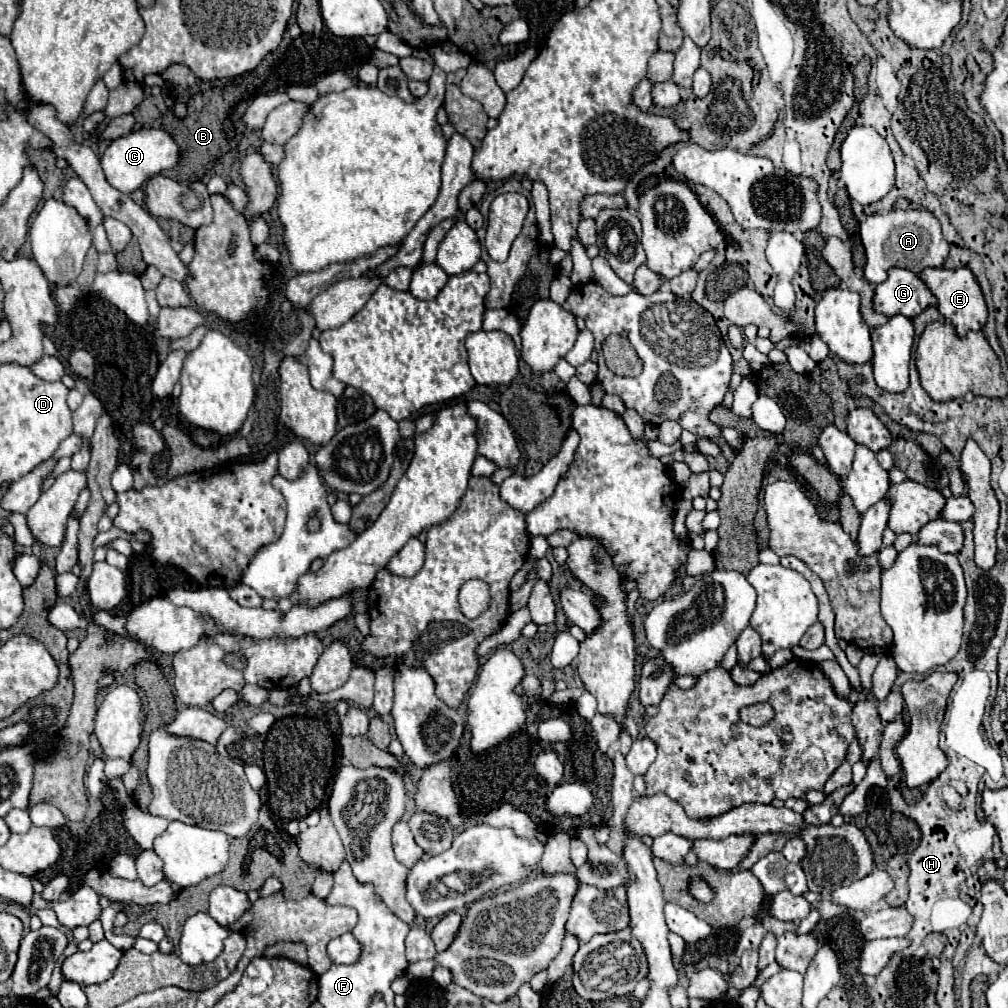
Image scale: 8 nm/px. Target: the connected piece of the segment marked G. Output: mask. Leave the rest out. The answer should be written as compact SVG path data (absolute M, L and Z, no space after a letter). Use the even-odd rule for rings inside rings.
M890 268L888 278L874 290L874 310L886 316L918 316L924 308L934 306L936 298L918 274L904 268Z

